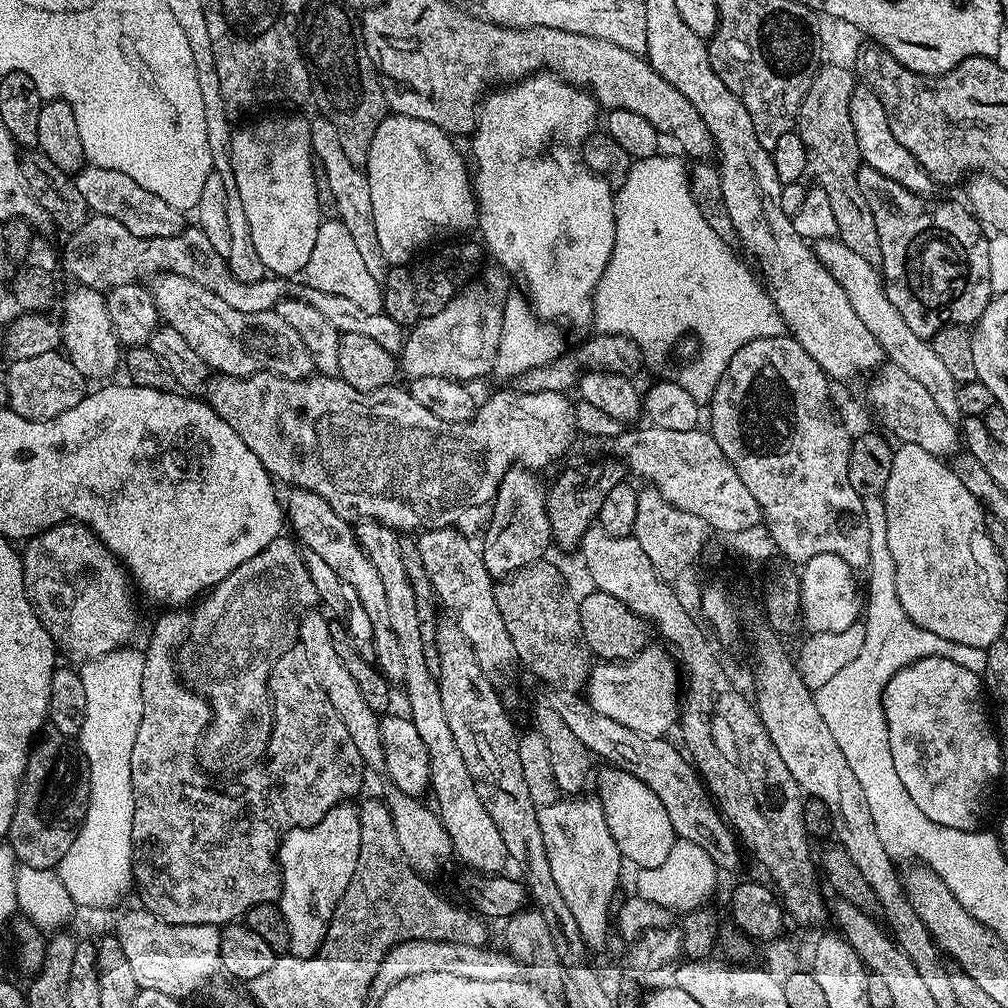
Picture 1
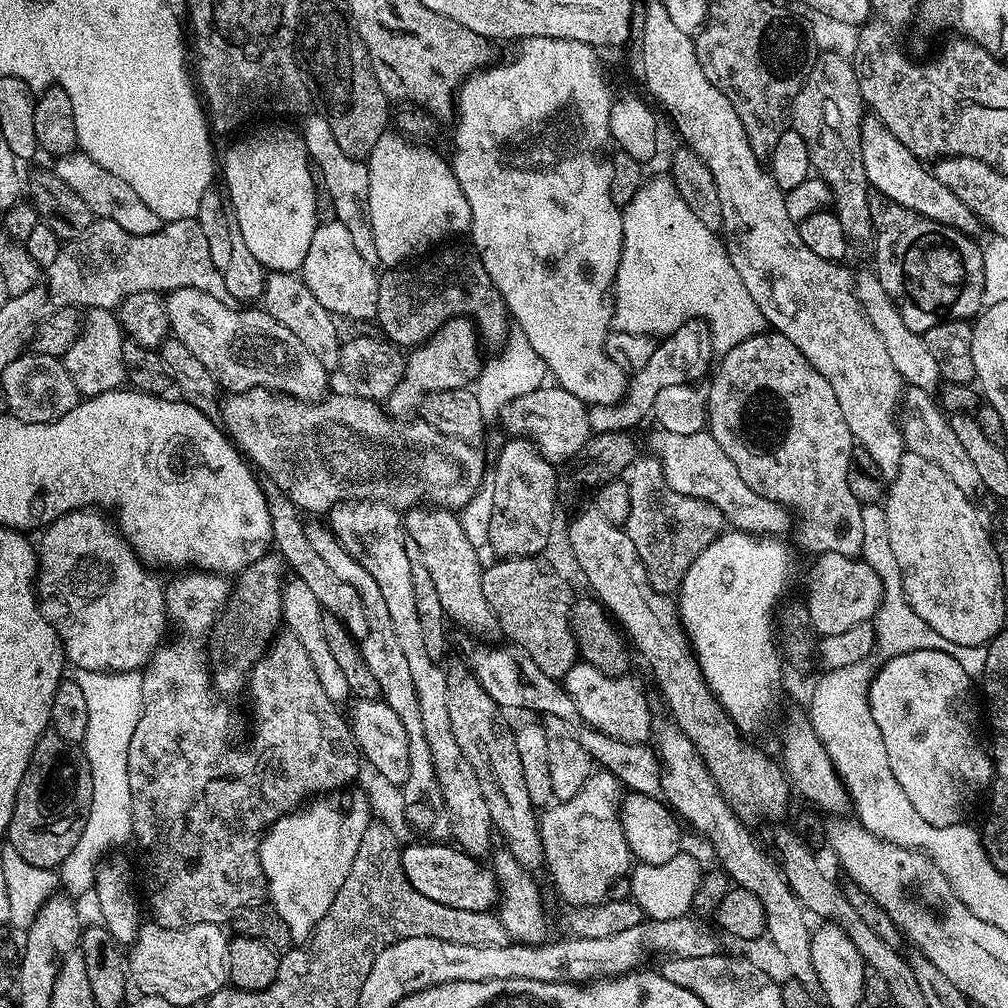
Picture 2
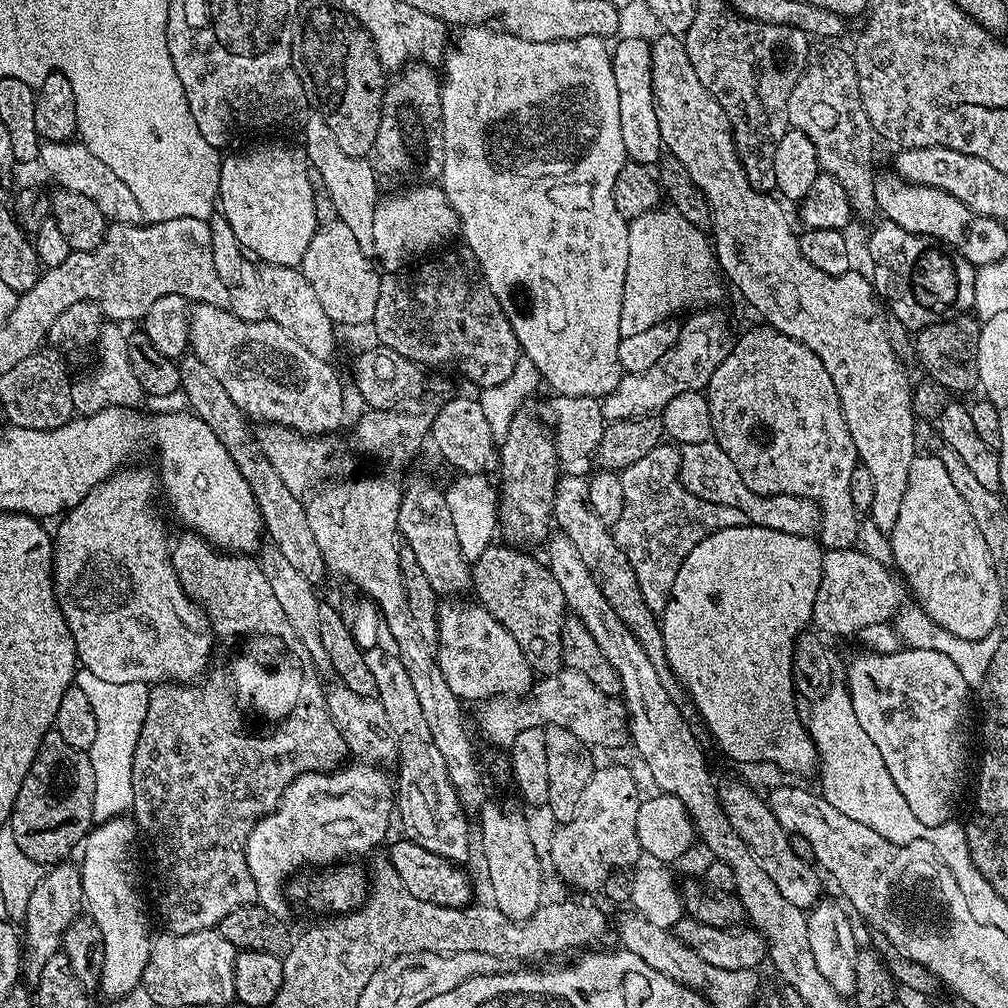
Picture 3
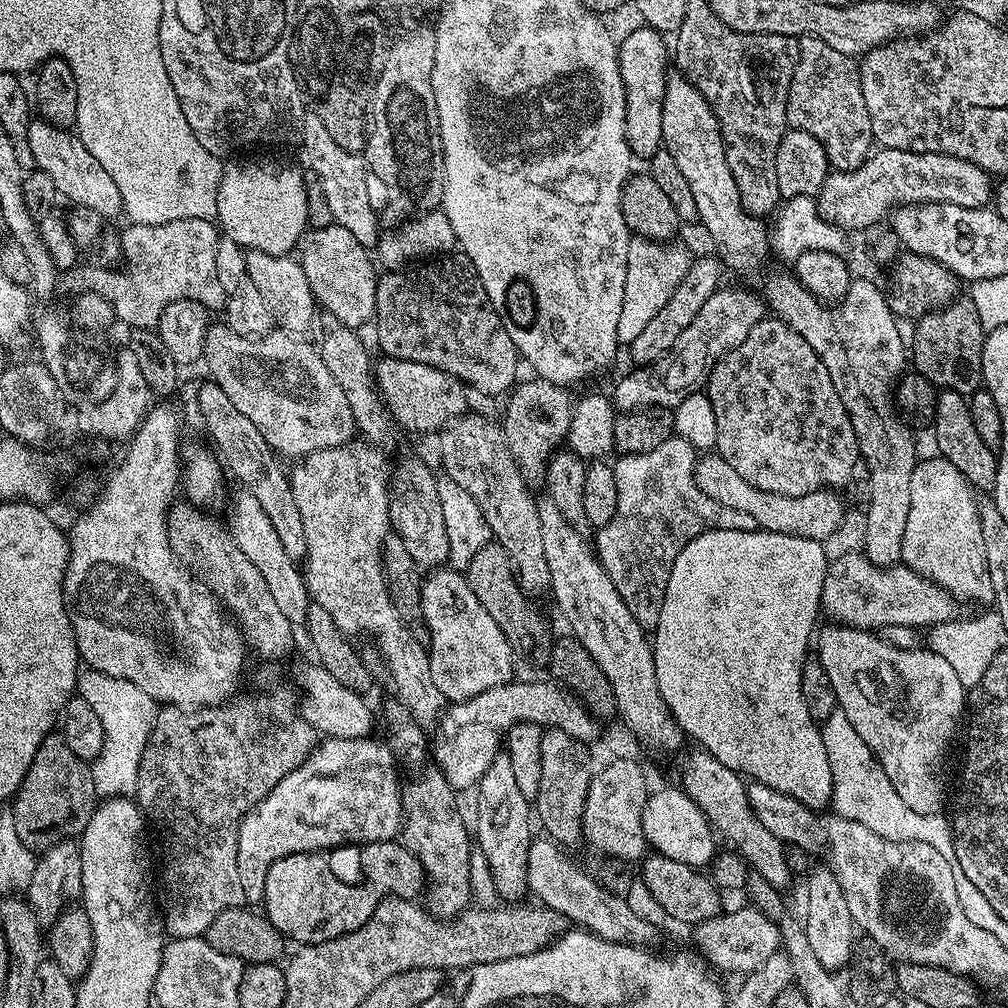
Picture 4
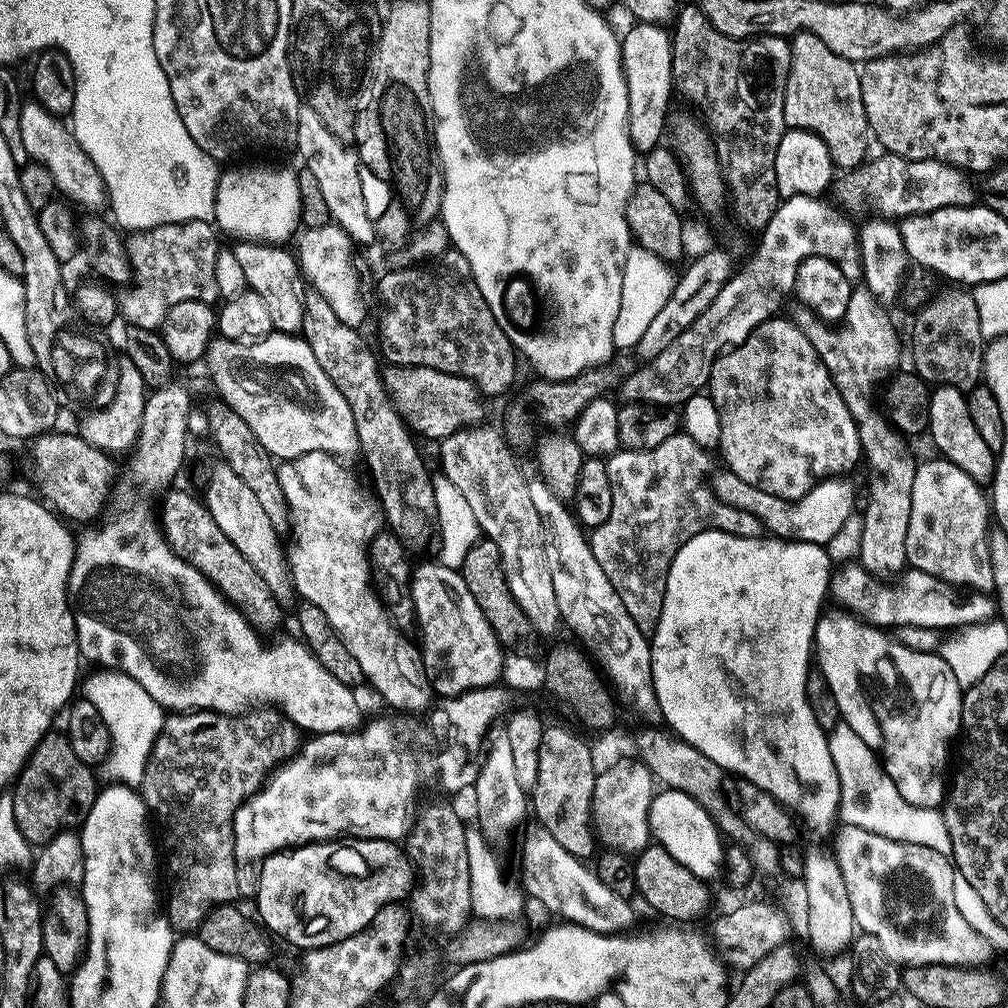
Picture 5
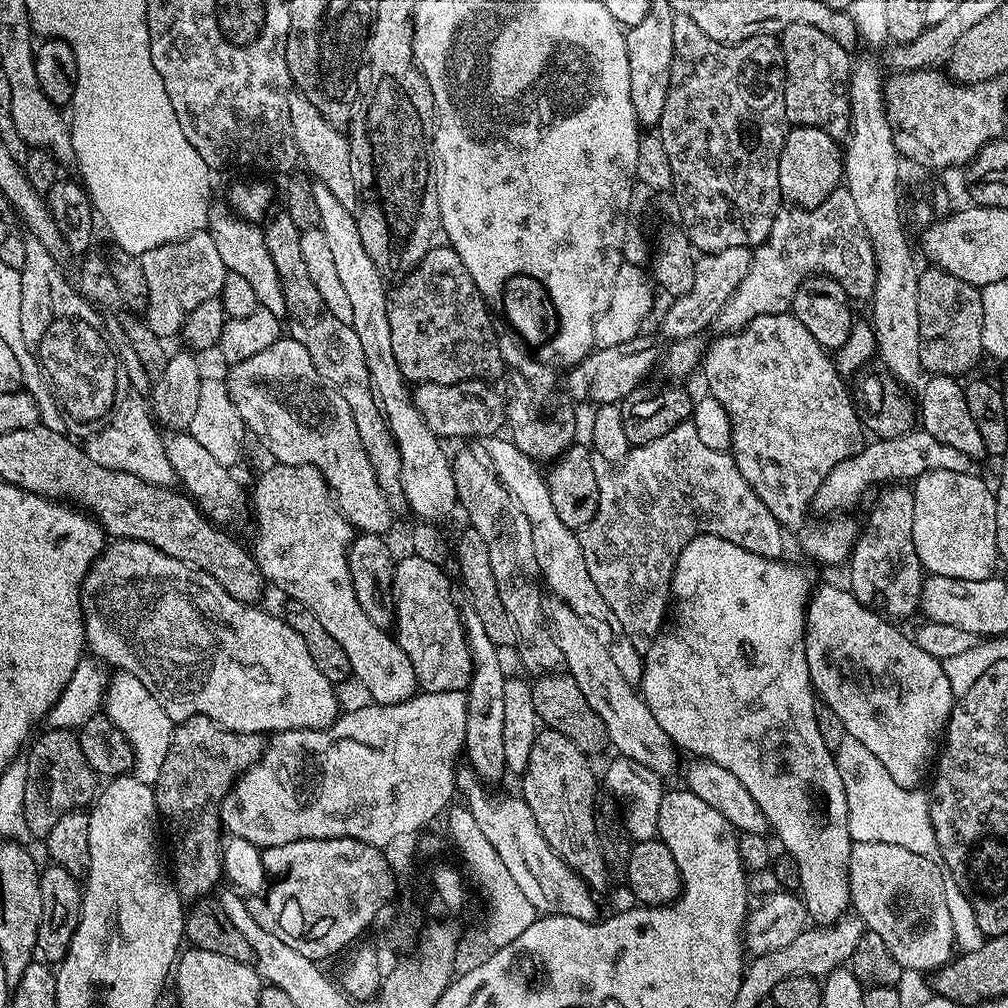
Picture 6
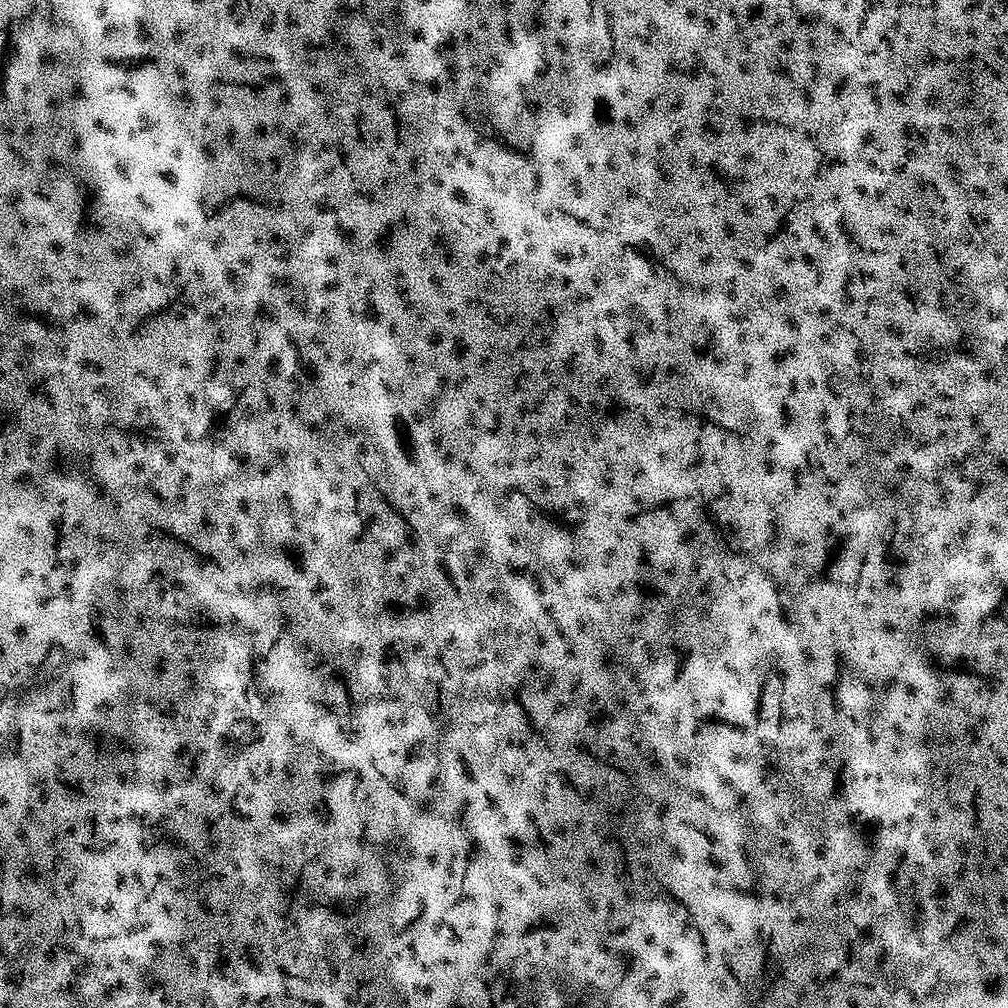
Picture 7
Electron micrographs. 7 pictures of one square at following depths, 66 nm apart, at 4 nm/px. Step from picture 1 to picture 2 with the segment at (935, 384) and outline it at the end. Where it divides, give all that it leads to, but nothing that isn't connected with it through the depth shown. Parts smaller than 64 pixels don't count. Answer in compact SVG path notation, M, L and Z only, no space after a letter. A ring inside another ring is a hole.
M857 271L854 276L854 287L866 318L870 318L870 326L878 330L878 338L882 338L886 351L890 354L890 362L894 362L894 370L898 370L905 385L935 393L942 384L938 364L931 357L930 350L926 350L923 335L910 330L910 326L902 322L902 314L898 314L898 306L890 298L890 294L886 294L886 289L882 287L882 282L876 277L875 271Z

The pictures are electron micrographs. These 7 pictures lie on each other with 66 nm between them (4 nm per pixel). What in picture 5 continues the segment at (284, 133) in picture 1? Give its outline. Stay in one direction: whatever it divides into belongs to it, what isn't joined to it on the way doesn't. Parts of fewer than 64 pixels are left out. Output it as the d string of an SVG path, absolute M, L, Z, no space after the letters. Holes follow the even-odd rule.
M232 168L229 172L221 171L220 181L216 183L214 224L221 233L229 232L236 236L232 238L244 242L280 246L288 242L284 240L291 241L301 227L299 178L288 168Z

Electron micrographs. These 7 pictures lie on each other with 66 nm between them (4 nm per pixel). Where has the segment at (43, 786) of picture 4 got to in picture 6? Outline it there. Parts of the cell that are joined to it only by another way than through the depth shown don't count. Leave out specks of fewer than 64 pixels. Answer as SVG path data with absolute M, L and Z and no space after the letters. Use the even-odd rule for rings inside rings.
M49 727L47 731L31 741L24 768L24 817L32 838L48 837L62 814L87 809L98 795L98 777L82 754L79 735L67 728Z

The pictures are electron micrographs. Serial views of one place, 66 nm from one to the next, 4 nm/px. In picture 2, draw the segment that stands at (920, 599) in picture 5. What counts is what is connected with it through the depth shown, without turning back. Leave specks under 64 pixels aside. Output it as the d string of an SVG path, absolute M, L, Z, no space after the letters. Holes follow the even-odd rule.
M837 552L819 553L815 560L804 597L815 633L821 637L840 634L858 623L871 621L882 598L882 582L878 582L877 572L863 560Z

